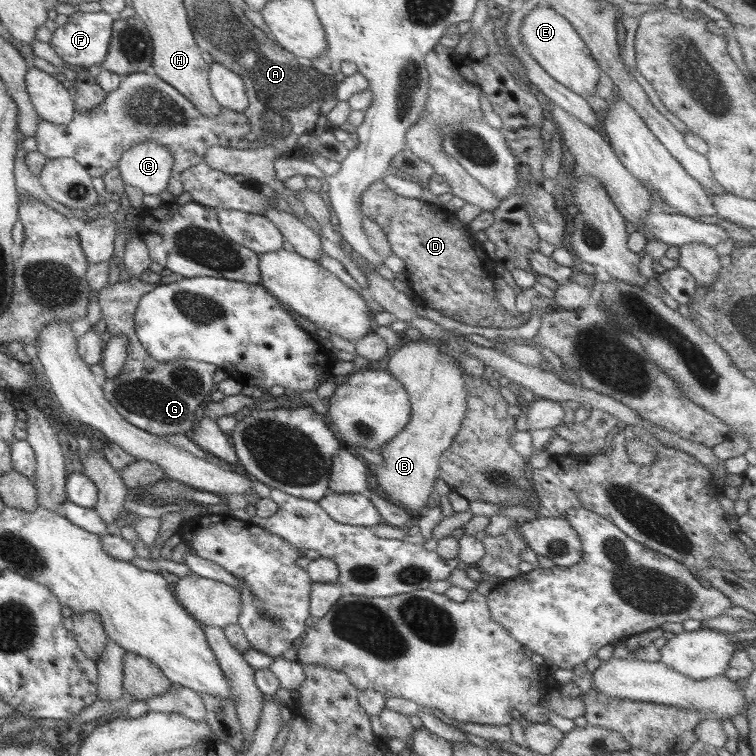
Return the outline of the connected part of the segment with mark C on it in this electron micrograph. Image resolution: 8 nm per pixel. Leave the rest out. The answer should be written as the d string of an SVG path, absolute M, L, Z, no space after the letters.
M144 140L126 150L117 167L124 184L138 188L144 195L158 196L167 190L174 158L162 144Z

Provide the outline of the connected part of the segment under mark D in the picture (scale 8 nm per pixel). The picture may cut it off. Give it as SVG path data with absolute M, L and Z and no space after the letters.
M383 179L370 184L362 194L360 210L364 216L374 220L386 233L391 251L402 258L406 269L403 278L409 283L413 295L432 310L441 311L442 316L448 316L470 326L493 326L494 328L518 328L526 323L521 316L514 316L506 310L494 292L494 279L498 274L494 271L495 262L486 255L483 243L471 234L466 225L456 217L450 207L435 206L414 198L404 198L395 194L391 184Z

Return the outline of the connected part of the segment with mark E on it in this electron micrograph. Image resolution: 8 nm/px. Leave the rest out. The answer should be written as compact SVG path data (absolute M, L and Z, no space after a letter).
M544 3L534 6L522 20L520 36L530 50L531 58L554 80L584 98L594 95L601 75L600 67L590 55L580 34L574 30L574 26L558 12Z

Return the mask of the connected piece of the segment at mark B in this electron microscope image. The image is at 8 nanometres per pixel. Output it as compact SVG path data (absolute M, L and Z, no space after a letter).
M402 340L384 360L383 367L405 389L411 414L406 427L379 449L382 465L371 470L386 498L410 513L422 513L435 490L441 455L453 444L466 411L466 388L458 360L440 350L436 342Z

